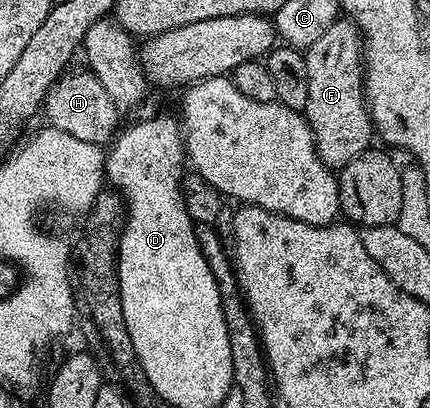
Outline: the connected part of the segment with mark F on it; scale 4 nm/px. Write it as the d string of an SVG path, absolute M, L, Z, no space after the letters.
M339 18L304 53L308 93L303 115L313 132L321 161L329 168L340 170L351 158L370 151L369 143L375 140L373 119L365 102L364 41L352 20Z

